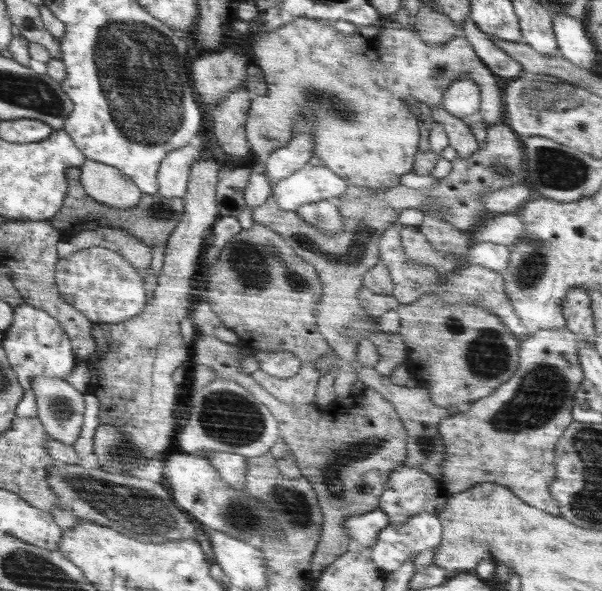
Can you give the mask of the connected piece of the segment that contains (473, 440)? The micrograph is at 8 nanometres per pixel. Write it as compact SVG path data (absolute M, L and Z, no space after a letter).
M566 326L561 329L538 330L537 333L528 335L528 337L521 342L521 352L519 353L521 362L514 376L505 384L499 385L497 390L495 390L493 394L490 394L489 397L473 402L473 404L469 405L467 411L458 413L458 416L453 414L440 423L438 431L446 444L446 455L444 456L444 461L441 466L444 474L442 480L451 493L463 492L469 489L470 486L481 483L497 483L511 489L511 492L513 492L517 498L523 500L523 502L553 516L560 516L562 513L561 504L553 498L550 492L550 484L554 481L557 473L557 455L554 450L557 448L558 441L561 440L562 434L574 422L572 400L579 385L582 384L582 380L585 378L581 360L578 358L581 347L582 341L579 340L578 335L573 334Z

